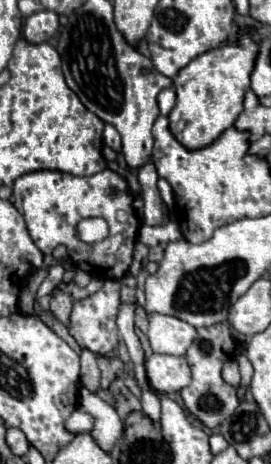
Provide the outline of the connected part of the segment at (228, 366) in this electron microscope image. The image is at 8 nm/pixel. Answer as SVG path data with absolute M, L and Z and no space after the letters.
M228 360L224 364L224 370L222 370L222 378L232 384L232 386L238 386L240 384L240 372L238 372L238 362L236 360Z

